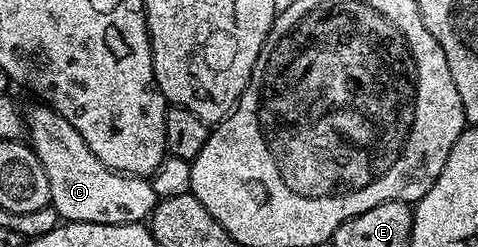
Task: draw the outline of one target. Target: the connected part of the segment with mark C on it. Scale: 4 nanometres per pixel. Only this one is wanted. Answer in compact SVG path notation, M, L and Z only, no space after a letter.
M36 104L27 110L27 142L33 147L43 172L47 172L49 200L57 209L58 219L65 222L87 224L144 223L152 215L159 201L148 177L121 174L112 170L75 132L75 128L62 114L48 104Z

